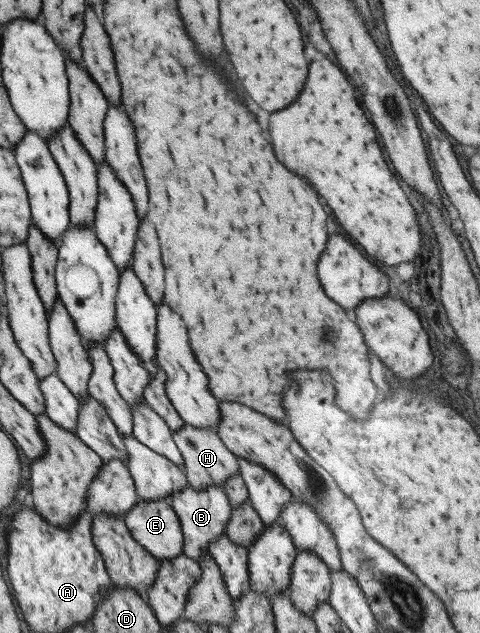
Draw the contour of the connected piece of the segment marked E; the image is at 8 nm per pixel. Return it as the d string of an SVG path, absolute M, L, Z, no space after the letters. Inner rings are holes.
M169 497L161 499L151 499L150 501L141 501L125 515L124 523L130 530L131 536L142 547L151 553L159 562L162 559L172 559L183 553L184 536L180 525L180 520L172 508Z

